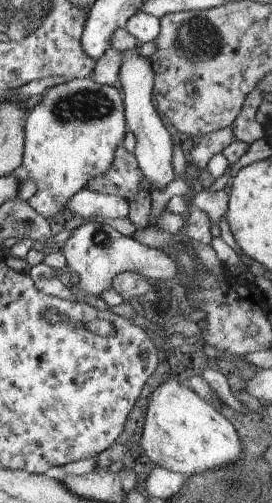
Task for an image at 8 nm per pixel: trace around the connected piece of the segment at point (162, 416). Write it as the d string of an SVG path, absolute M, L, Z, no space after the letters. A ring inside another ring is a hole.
M168 379L166 382L159 384L156 389L148 395L140 441L144 453L148 456L148 459L158 465L158 468L178 472L182 475L198 475L198 471L210 471L212 467L226 467L226 463L234 463L234 459L238 459L238 455L242 453L242 445L240 445L240 441L238 441L235 427L230 423L227 417L223 413L220 413L220 411L206 401L206 399L200 398L188 385L173 379Z

